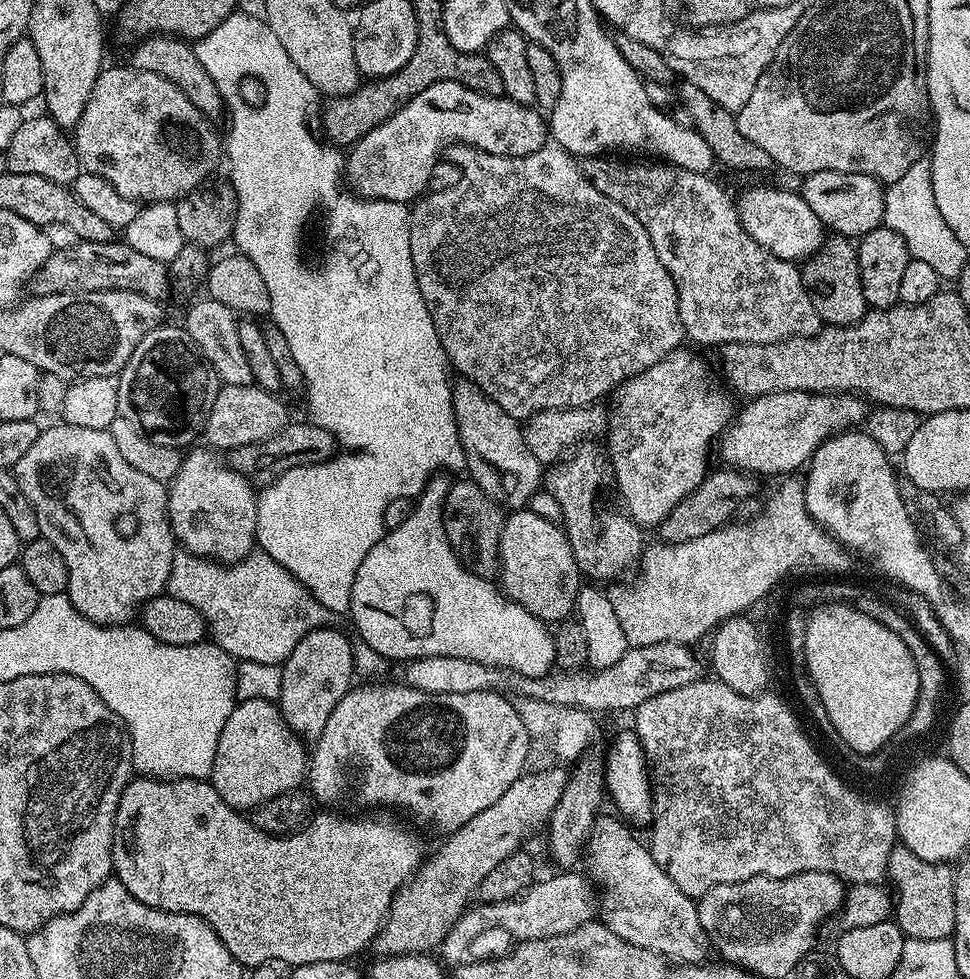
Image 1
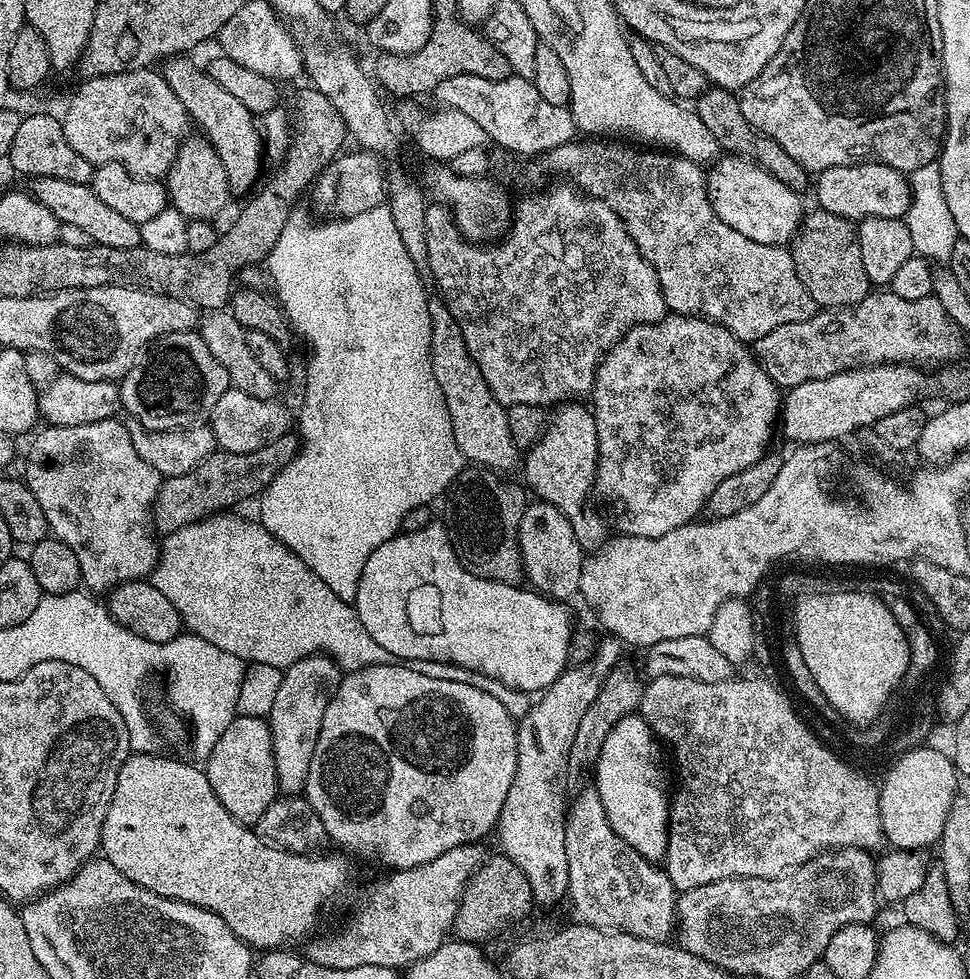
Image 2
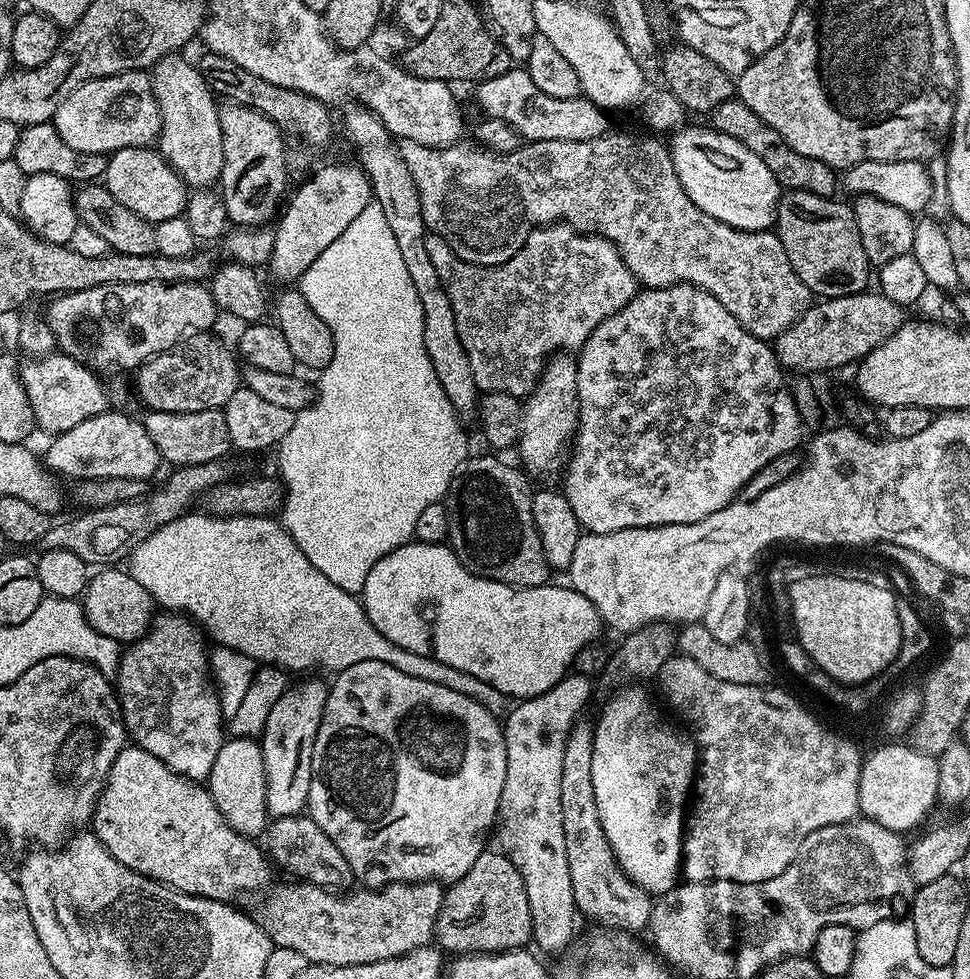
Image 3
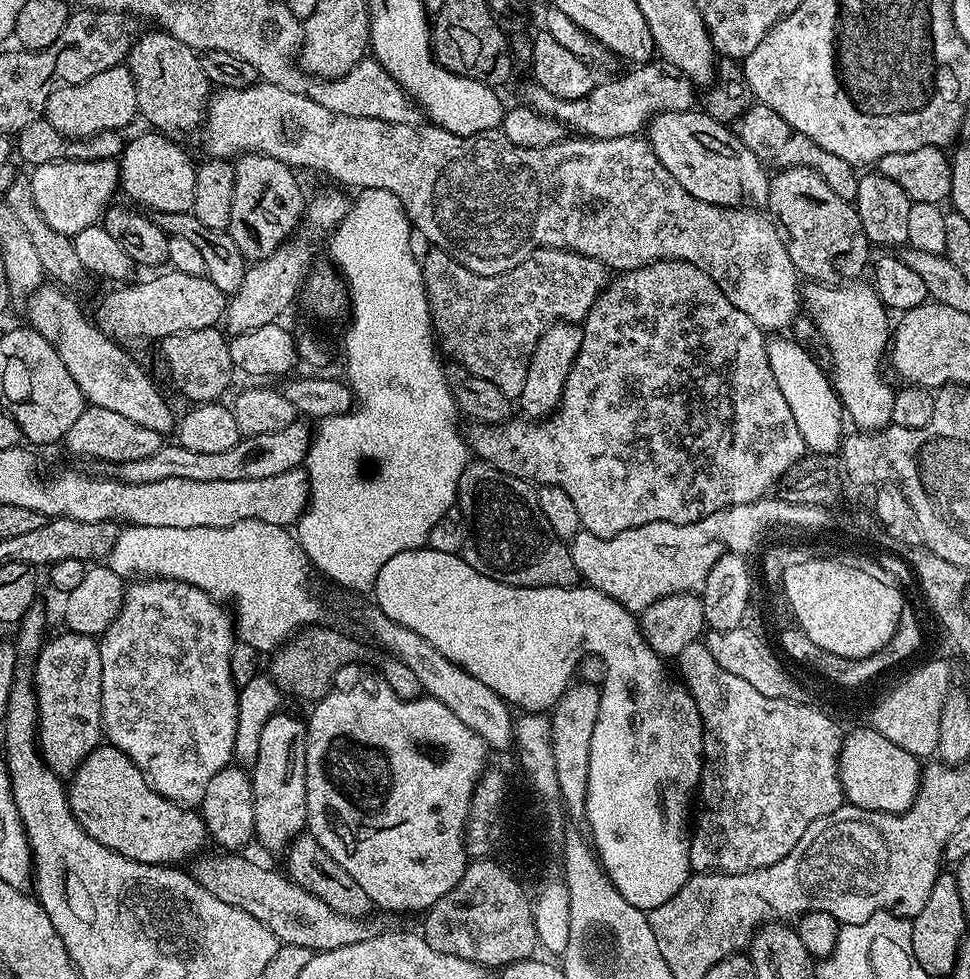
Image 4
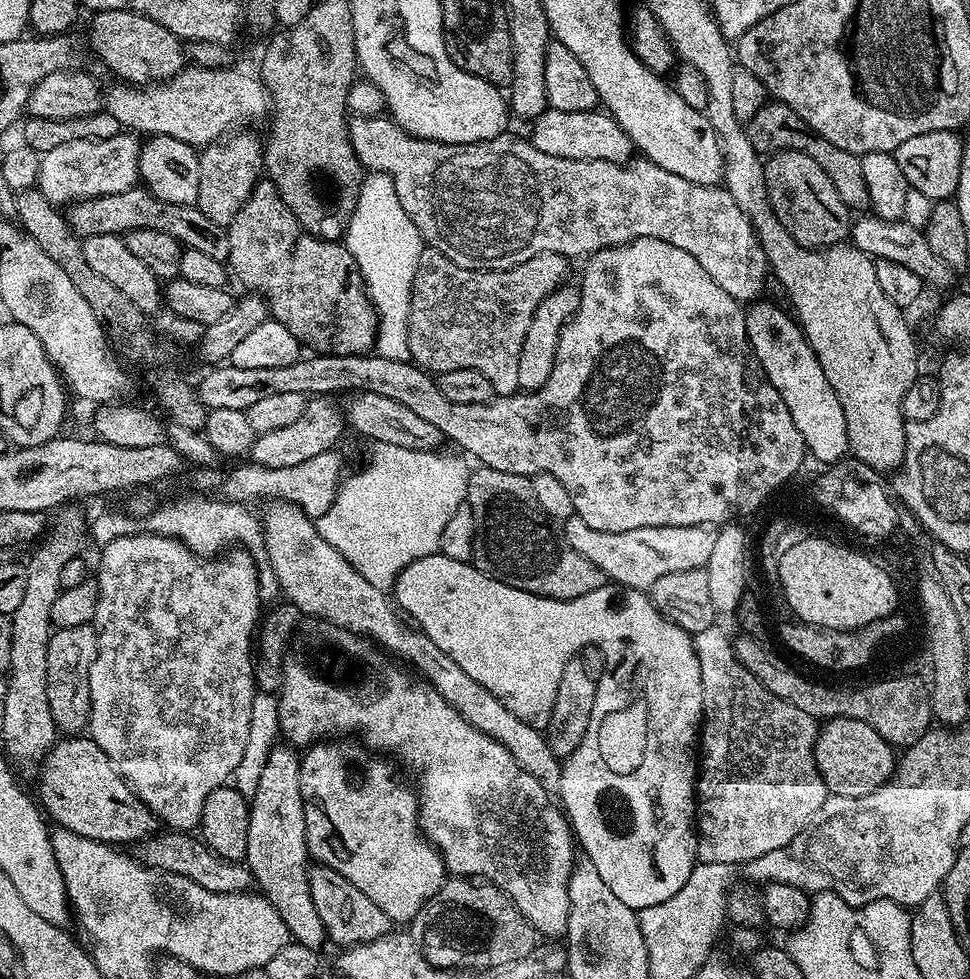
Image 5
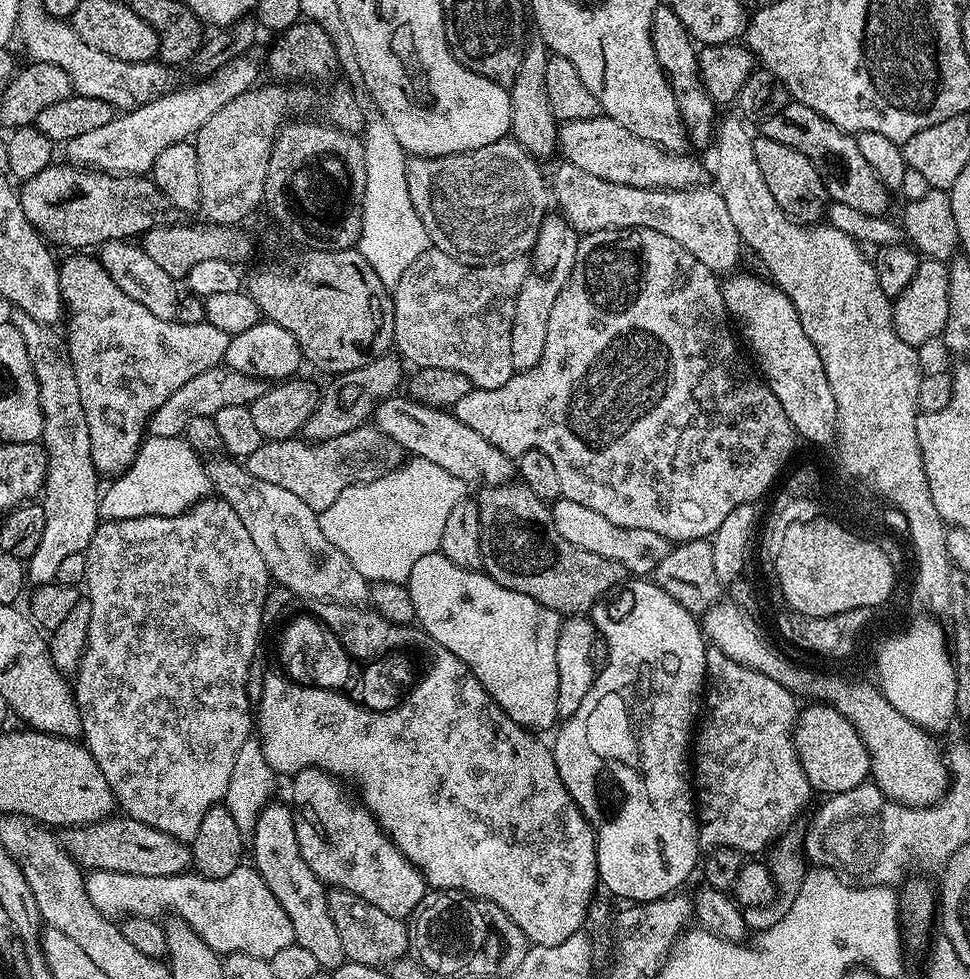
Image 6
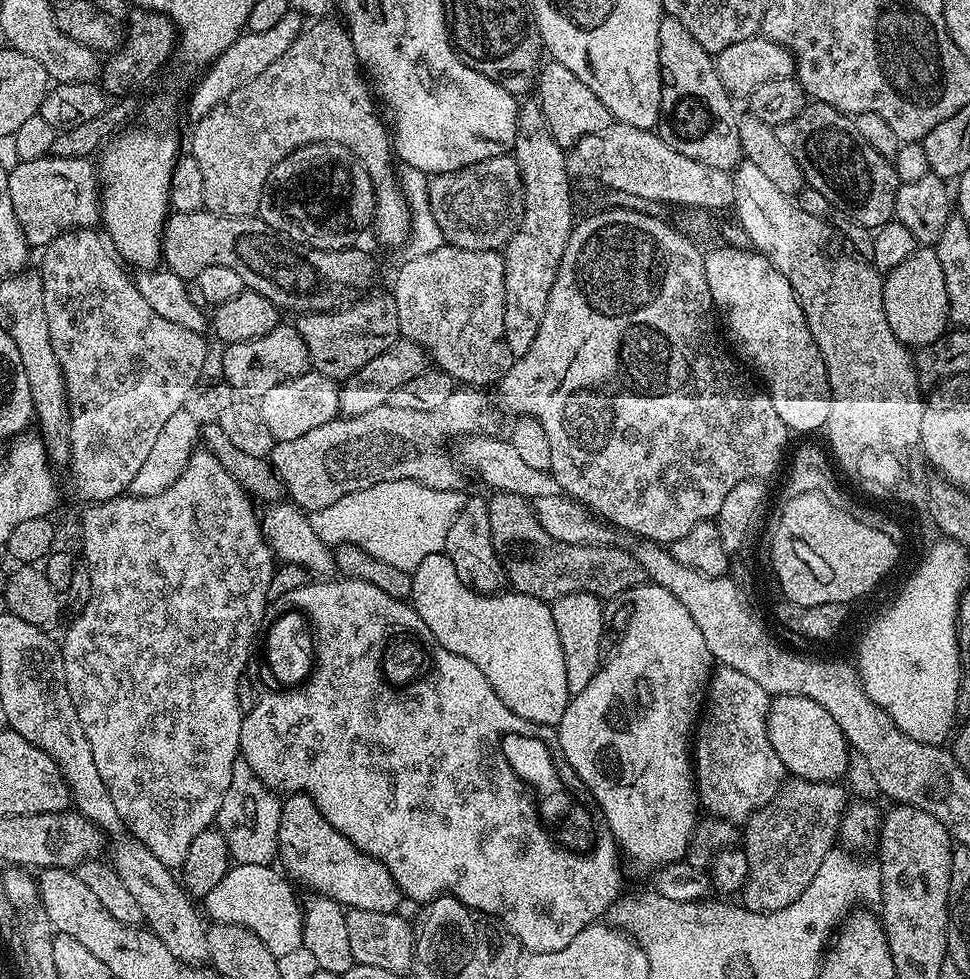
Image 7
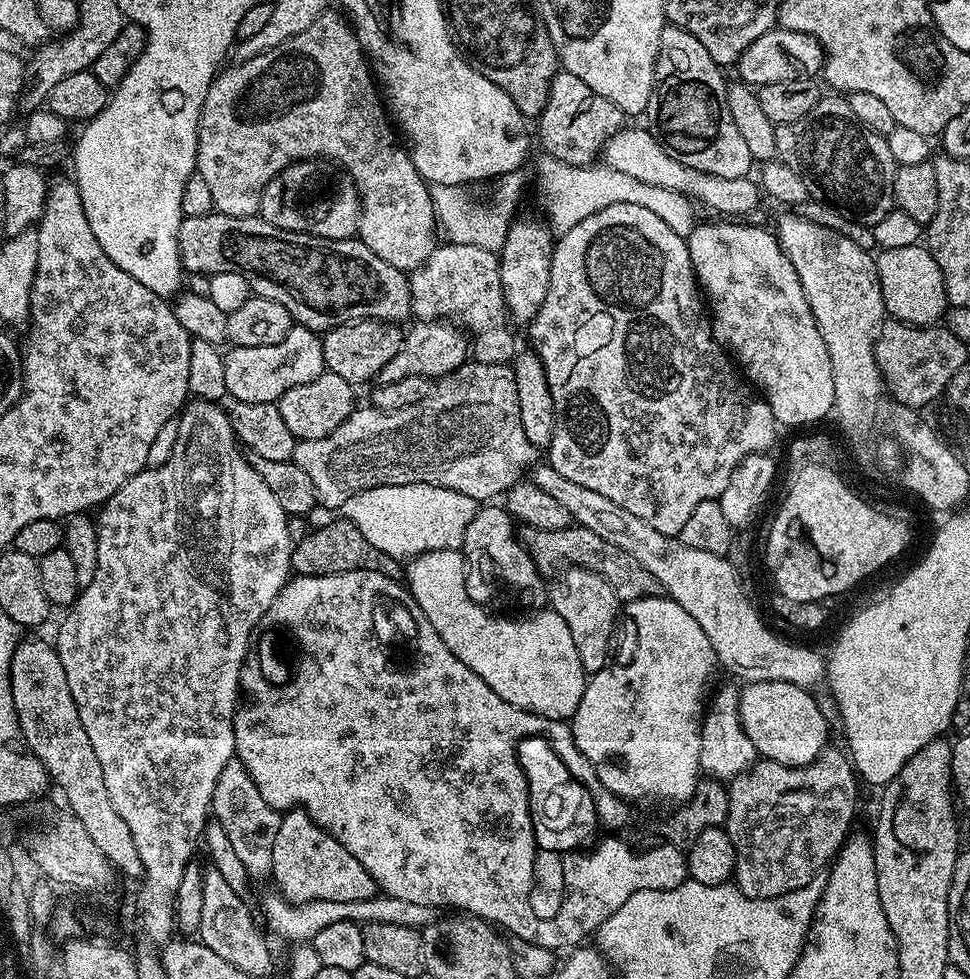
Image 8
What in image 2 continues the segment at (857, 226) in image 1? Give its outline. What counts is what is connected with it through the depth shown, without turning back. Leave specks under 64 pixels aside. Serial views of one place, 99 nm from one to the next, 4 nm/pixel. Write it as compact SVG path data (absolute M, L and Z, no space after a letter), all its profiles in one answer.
M885 164L834 166L833 168L827 168L825 172L819 173L815 177L814 188L815 184L816 204L830 214L838 214L838 218L846 218L853 222L859 222L866 218L894 218L899 220L908 213L910 198L912 197L909 177Z

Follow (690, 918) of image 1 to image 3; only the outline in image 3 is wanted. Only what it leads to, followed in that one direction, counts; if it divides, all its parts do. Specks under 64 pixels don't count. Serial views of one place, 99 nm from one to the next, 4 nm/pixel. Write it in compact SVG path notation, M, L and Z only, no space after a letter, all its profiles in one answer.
M591 719L577 720L566 740L566 755L562 758L562 830L566 837L566 859L570 861L576 911L583 915L585 912L592 920L600 920L596 922L601 925L640 934L648 928L654 900L622 870L606 838L606 830L602 830L602 818L598 818L598 802L594 798L595 733Z

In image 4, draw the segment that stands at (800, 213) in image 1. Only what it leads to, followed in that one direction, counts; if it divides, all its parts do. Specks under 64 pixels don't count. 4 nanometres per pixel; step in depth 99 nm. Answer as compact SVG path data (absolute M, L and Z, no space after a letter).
M703 110L655 113L646 125L646 139L658 162L694 198L717 204L719 208L747 206L756 210L767 205L770 176L765 165L742 146L729 125L720 124Z

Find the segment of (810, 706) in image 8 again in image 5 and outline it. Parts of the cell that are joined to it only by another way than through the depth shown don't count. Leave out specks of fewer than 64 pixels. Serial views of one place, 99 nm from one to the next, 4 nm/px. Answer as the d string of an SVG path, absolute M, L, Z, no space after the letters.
M858 718L825 720L816 733L816 765L833 796L858 798L881 788L896 771L898 756L892 752L893 745Z

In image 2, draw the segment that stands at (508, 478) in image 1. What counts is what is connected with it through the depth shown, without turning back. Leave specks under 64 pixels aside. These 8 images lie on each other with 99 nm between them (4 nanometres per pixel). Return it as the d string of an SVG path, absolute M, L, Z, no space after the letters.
M432 298L428 301L430 310L430 366L434 370L434 382L438 382L438 390L442 390L442 398L446 398L446 410L450 414L450 426L454 430L454 442L458 442L458 450L462 450L465 461L478 468L491 468L493 472L508 474L512 467L522 460L521 449L516 447L510 424L509 409L494 398L490 386L486 386L486 378L482 378L482 370L478 370L478 362L470 358L470 350L466 350L466 338L462 338L462 330L450 314L443 299Z

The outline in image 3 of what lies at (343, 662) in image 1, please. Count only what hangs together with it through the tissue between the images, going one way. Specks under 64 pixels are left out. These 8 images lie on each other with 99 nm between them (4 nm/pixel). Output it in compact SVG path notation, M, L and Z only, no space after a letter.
M300 678L297 682L289 683L288 689L282 694L282 698L278 698L278 702L274 702L274 707L270 709L270 718L266 718L266 726L264 727L263 736L259 737L258 743L262 750L262 762L266 766L266 806L268 807L269 817L278 816L299 816L308 807L308 795L310 794L310 770L312 769L312 751L314 750L314 738L318 738L318 726L322 722L322 714L326 710L326 702L328 701L327 683L323 684L320 680L304 680L308 678Z

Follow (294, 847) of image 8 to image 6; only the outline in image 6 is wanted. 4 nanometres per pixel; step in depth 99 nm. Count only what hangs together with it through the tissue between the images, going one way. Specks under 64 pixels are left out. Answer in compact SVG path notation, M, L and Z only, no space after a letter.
M320 768L302 770L295 773L291 780L290 807L294 818L294 834L298 834L298 850L302 850L306 866L310 866L310 870L314 870L316 877L326 886L350 890L350 894L366 898L370 906L378 906L378 910L383 910L391 916L411 917L426 900L424 876L404 857L402 850L394 846L394 842L384 833L380 823L372 816L372 812L364 807L363 803L355 799L348 800L347 794L344 793L345 785L337 777Z

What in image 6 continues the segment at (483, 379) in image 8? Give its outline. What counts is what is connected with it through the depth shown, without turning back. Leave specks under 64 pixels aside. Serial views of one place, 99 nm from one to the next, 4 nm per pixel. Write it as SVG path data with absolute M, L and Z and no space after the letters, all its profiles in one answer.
M374 426L355 428L350 434L341 434L339 438L330 438L321 444L300 438L270 440L246 457L247 470L254 478L262 478L262 482L271 482L273 486L283 486L290 494L302 498L302 502L317 514L330 506L342 490L355 484L374 482L400 467L401 463L402 449Z

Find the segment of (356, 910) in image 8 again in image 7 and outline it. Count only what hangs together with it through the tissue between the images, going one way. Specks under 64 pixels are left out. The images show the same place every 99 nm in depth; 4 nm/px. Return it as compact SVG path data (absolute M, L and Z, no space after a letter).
M233 863L222 878L222 882L218 882L218 886L214 886L214 890L210 890L210 894L203 897L202 908L209 917L213 916L211 919L217 924L237 924L240 928L250 930L278 957L304 946L306 912L302 907L302 900L300 904L295 890L291 888L293 885L289 877L283 871L275 872L274 869L272 864Z

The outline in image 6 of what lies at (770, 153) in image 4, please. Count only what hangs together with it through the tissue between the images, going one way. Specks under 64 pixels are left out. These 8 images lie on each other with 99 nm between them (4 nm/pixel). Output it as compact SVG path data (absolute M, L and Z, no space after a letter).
M790 102L782 110L778 110L778 114L764 117L759 128L759 135L774 142L782 142L782 146L790 146L798 150L798 154L806 154L806 158L810 158L814 170L818 170L824 188L828 191L829 201L843 202L853 210L862 210L862 214L871 216L883 216L889 211L887 208L890 190L880 181L878 174L870 170L870 162L862 158L853 133L843 132L838 126L834 126L834 122L810 110L810 106L795 102Z

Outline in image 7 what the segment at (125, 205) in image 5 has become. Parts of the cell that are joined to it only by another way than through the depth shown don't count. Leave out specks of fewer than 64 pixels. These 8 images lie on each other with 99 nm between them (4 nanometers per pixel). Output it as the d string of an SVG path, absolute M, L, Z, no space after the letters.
M49 154L33 160L21 160L13 169L8 170L8 193L14 206L14 214L29 245L37 250L47 248L54 238L58 238L64 232L71 232L77 228L96 228L101 223L101 187L97 165L88 158L62 158Z

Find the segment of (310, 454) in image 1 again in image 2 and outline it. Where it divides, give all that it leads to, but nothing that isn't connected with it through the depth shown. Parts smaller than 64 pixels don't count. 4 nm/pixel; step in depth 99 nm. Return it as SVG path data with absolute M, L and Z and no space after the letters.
M289 434L274 438L270 446L262 450L250 450L246 454L234 454L217 450L208 455L194 470L186 474L169 476L161 483L160 492L152 504L152 523L155 531L167 534L187 524L195 524L213 514L225 511L227 504L259 497L270 481L300 453L299 435Z

